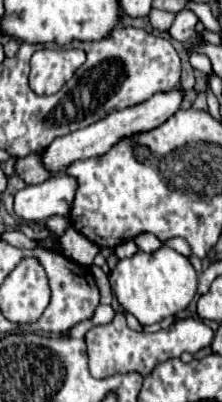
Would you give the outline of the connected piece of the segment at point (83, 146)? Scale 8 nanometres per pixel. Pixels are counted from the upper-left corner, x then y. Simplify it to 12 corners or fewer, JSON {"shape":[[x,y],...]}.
{"shape":[[179,87],[57,137],[41,151],[61,173],[105,155],[125,137],[163,125],[179,109]]}

